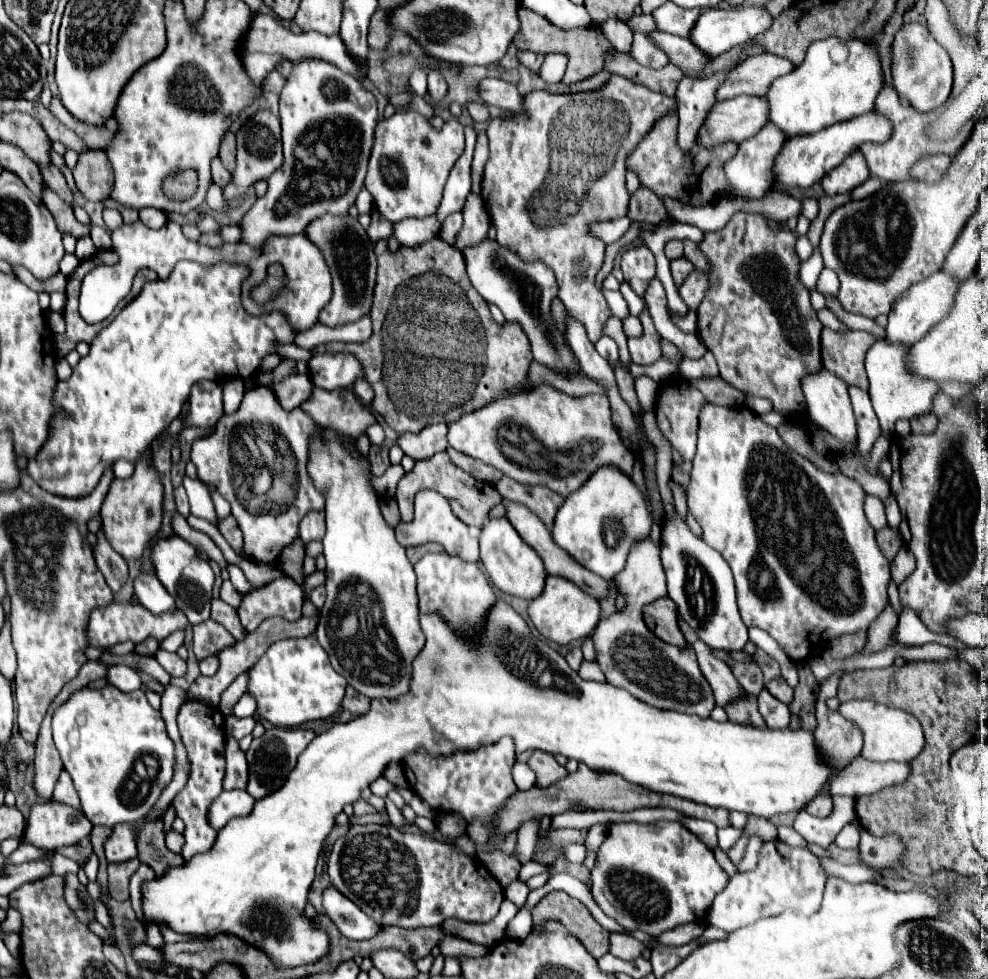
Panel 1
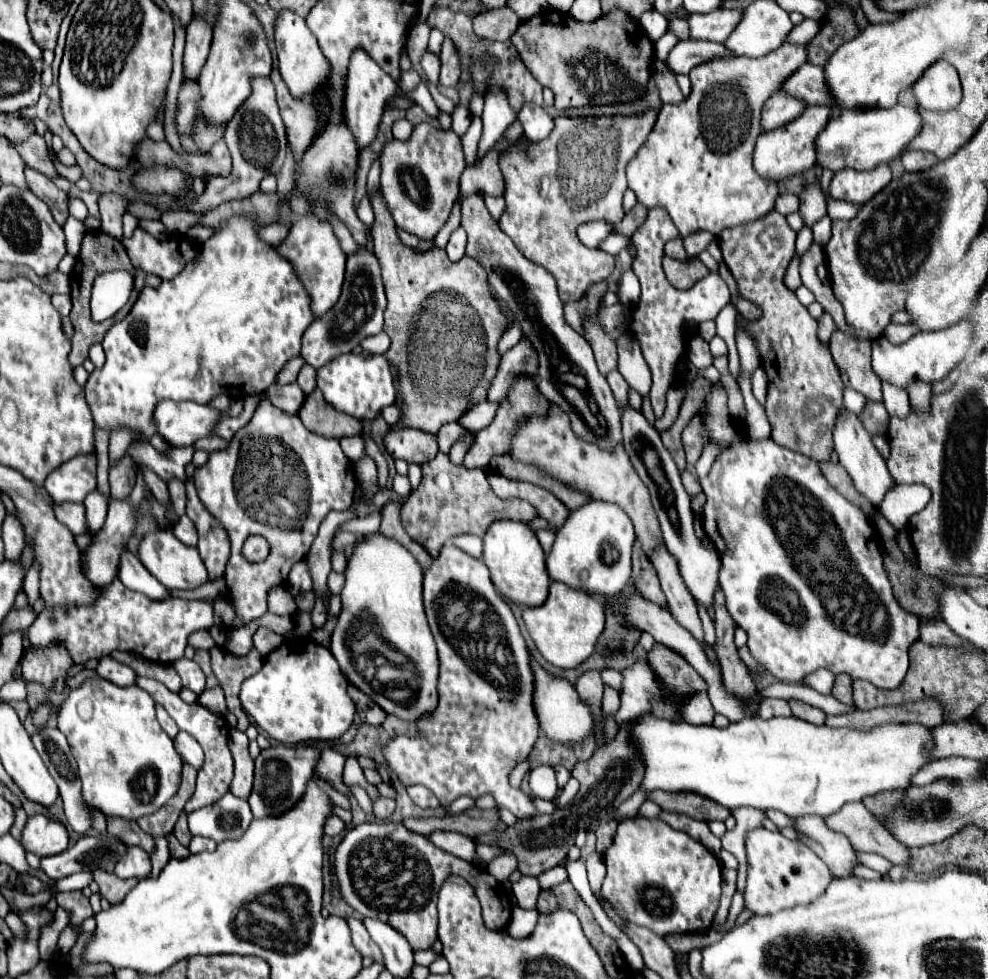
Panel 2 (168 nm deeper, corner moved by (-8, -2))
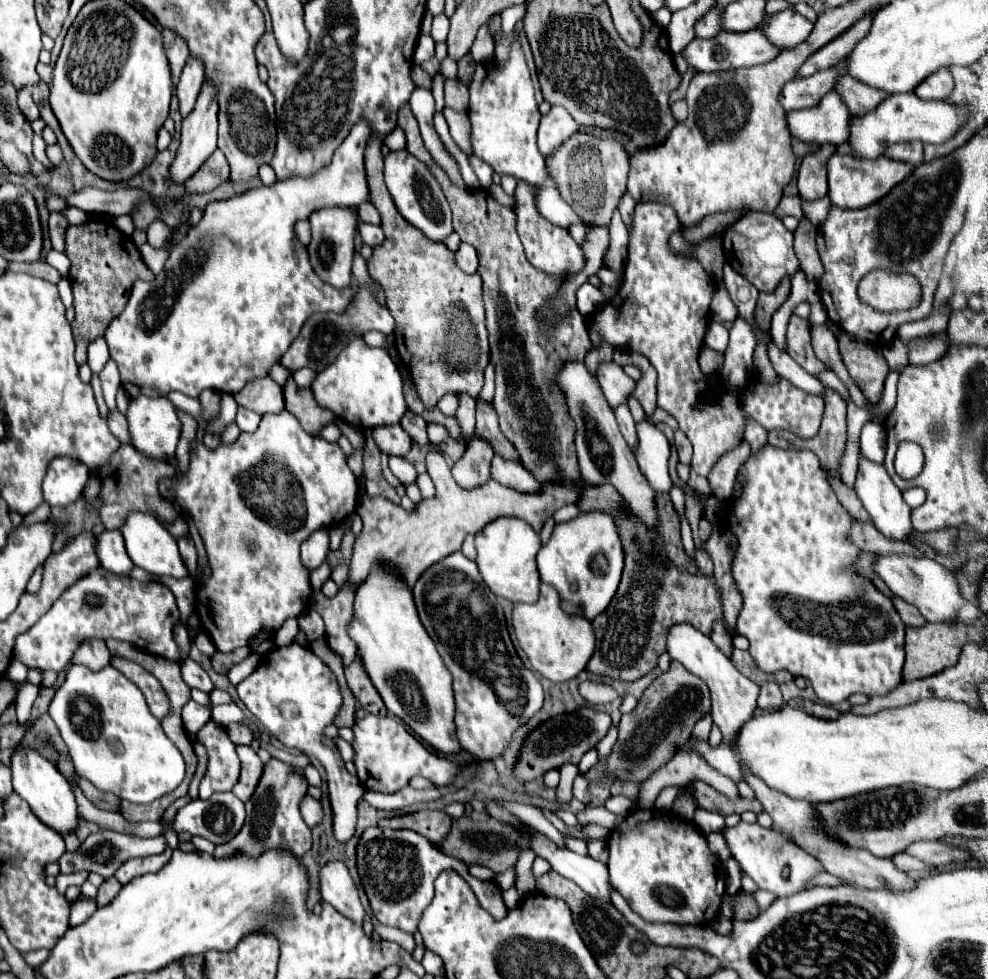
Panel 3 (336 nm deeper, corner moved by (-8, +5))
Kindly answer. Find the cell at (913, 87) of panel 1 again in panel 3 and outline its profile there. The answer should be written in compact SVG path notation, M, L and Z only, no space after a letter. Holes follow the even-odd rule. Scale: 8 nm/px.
M939 69L935 71L935 75L929 75L923 83L919 83L919 87L915 87L915 95L923 101L931 101L931 99L947 99L951 95L955 87L953 75L949 69Z

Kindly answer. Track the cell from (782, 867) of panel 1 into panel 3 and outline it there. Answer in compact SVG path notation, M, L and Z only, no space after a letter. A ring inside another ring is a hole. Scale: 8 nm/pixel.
M739 821L735 827L725 827L723 835L729 843L733 859L737 859L741 869L757 883L759 889L771 891L775 897L789 897L793 893L799 893L815 875L825 871L813 855L803 851L797 843L793 843L773 827L765 829L759 823Z

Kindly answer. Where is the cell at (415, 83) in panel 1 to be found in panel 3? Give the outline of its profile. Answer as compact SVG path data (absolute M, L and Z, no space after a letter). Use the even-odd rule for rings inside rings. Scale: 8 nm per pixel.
M421 35L417 41L415 55L413 55L413 63L421 65L421 63L429 61L431 57L435 57L435 41L431 35Z

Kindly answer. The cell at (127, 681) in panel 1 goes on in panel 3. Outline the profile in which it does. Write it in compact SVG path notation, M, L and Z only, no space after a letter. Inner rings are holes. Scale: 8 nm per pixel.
M93 639L93 641L87 641L83 643L83 647L79 647L79 651L75 653L75 659L73 663L79 663L79 665L85 665L93 671L99 671L107 665L111 665L111 651L107 649L105 641L103 639Z

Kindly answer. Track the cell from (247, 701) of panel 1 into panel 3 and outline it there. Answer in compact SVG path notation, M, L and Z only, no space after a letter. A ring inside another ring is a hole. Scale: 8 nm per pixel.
M235 723L231 729L227 729L227 733L235 745L249 745L253 739L253 731L245 723Z

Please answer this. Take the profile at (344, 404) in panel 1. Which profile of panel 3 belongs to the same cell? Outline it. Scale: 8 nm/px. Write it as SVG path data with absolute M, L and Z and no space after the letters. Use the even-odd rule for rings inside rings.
M289 379L283 387L285 393L285 409L291 411L303 425L303 429L311 435L319 435L325 425L337 421L337 415L331 409L323 409L311 389L299 389L293 379Z

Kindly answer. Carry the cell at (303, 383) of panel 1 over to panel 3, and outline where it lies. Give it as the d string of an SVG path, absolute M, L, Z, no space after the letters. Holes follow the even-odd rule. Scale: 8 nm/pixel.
M271 377L263 379L253 379L239 391L239 395L233 395L235 401L259 415L265 413L279 413L285 409L285 399L283 399L283 387L277 385Z

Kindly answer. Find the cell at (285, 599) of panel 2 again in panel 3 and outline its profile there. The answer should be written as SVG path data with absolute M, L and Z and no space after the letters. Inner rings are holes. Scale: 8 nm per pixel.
M295 617L285 619L283 627L275 633L275 645L287 645L287 643L291 643L293 637L297 635L297 629L299 629L299 625L297 625Z

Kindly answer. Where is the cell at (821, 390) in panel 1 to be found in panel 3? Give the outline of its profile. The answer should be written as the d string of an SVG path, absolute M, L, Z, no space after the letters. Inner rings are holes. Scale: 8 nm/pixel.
M865 455L859 457L859 469L857 469L857 479L855 479L855 493L861 499L863 507L867 509L867 513L873 519L873 525L889 539L909 539L909 531L911 531L911 507L903 501L901 497L901 489L893 483L893 479L889 477L885 465L875 463L871 459L867 459Z

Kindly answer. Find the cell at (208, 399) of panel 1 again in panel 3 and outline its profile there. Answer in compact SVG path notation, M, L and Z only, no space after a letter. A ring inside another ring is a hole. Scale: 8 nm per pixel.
M139 395L137 399L131 399L129 409L127 409L127 421L129 421L129 433L133 447L149 457L155 457L159 461L165 461L167 455L175 455L175 447L181 437L181 419L177 417L175 405L167 397L151 399Z

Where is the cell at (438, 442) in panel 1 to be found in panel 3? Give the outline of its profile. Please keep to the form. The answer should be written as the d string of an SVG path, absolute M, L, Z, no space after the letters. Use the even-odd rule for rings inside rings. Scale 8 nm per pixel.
M385 425L373 429L373 439L381 451L389 455L407 455L411 451L413 439L403 431L401 425Z

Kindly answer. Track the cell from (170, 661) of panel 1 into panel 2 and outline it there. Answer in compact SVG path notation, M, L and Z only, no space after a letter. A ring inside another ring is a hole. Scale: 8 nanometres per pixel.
M181 658L173 664L173 668L179 672L185 688L193 690L195 694L201 694L205 690L205 674L203 674L203 670L199 668L197 662Z

